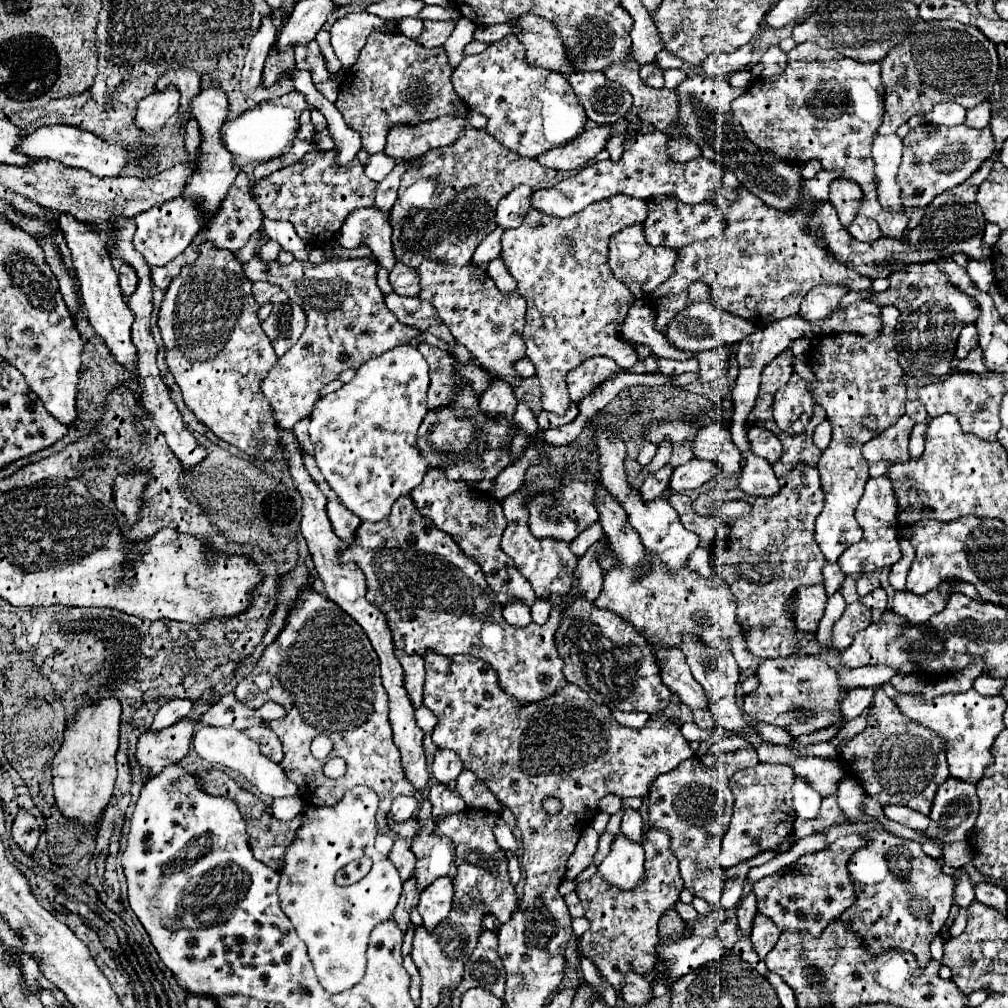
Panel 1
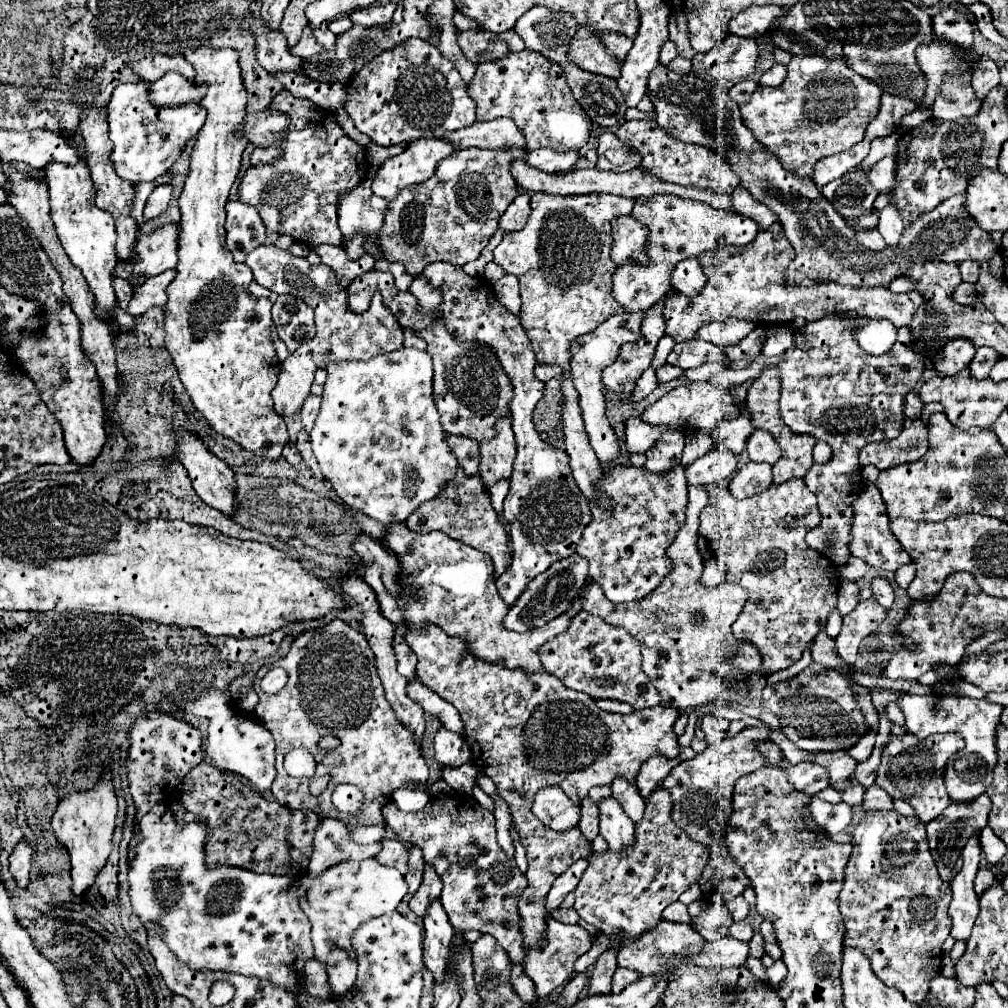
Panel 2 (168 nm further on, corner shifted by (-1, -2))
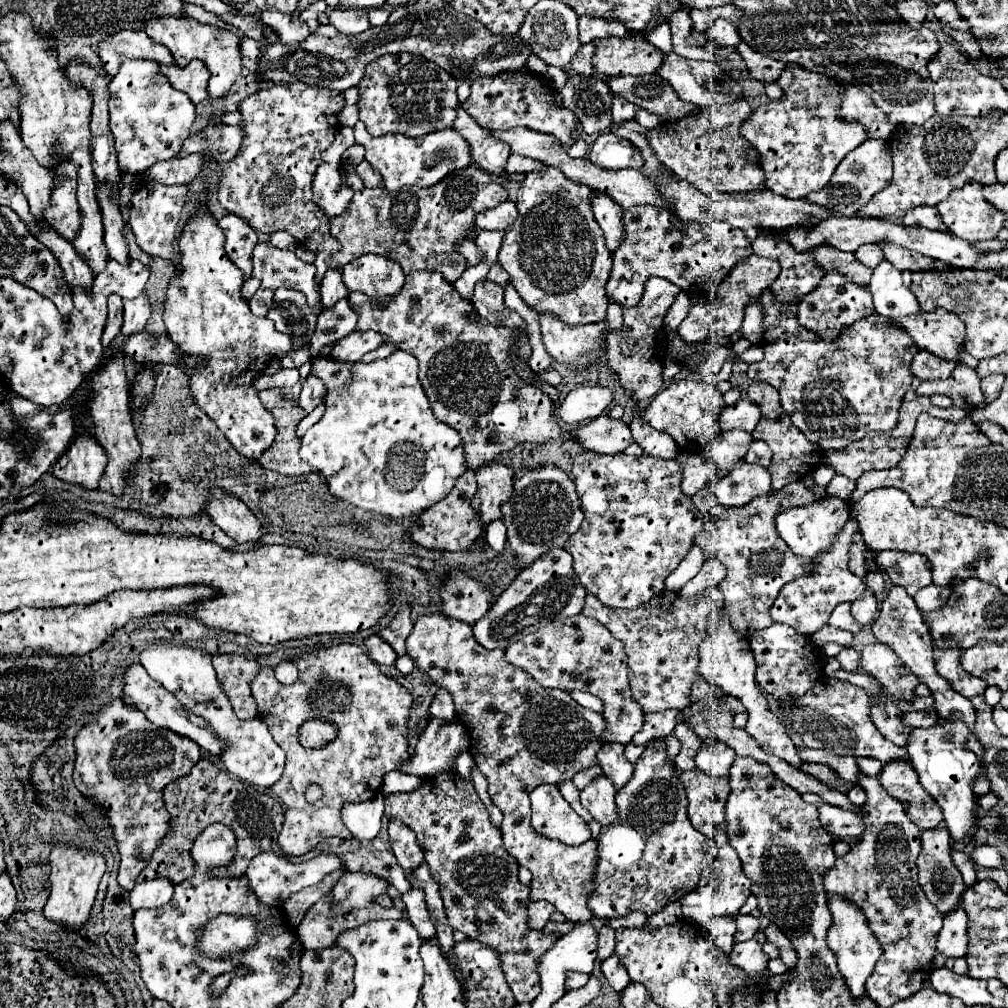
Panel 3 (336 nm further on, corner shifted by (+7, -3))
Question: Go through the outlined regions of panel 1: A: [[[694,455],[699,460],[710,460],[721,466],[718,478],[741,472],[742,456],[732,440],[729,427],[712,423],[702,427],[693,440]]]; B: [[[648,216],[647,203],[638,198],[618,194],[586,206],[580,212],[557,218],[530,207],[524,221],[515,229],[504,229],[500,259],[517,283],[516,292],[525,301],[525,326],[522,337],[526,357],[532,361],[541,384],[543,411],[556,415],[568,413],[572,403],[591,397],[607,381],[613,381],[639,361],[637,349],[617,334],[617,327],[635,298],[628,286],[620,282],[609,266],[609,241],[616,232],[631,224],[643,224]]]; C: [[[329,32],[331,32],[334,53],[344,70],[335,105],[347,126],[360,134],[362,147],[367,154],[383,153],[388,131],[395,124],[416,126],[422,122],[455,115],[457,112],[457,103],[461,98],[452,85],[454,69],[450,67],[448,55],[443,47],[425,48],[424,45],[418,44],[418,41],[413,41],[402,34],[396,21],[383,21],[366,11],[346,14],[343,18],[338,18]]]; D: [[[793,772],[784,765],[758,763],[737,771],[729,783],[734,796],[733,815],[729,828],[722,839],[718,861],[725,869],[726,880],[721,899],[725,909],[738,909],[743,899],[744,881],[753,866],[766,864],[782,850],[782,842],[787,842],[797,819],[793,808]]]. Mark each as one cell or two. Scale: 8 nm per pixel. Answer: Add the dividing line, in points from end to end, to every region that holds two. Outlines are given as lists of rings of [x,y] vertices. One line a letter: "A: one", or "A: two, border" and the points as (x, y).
A: one
B: two, border (625, 370), (606, 355), (593, 355), (584, 359), (565, 378), (572, 402)
C: two, border (400, 33), (374, 31), (367, 38), (354, 63), (344, 70)
D: two, border (776, 853), (772, 851), (762, 852), (749, 860), (741, 861), (725, 869)

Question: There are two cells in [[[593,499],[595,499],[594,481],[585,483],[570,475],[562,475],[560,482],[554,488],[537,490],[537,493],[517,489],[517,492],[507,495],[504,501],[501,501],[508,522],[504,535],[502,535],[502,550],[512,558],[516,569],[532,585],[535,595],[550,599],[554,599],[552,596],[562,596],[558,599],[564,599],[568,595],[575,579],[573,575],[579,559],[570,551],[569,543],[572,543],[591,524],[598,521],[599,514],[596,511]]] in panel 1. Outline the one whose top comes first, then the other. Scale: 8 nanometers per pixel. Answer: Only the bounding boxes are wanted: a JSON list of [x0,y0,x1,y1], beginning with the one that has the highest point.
[[526,475,599,543],[501,489,579,599]]

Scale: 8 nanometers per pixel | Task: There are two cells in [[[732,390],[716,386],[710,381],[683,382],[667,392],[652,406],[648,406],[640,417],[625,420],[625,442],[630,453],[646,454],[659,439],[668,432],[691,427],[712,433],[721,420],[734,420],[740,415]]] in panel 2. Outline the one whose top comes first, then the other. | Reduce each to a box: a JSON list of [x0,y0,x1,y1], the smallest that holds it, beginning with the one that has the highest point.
[[640,381,740,433],[625,417,675,454]]

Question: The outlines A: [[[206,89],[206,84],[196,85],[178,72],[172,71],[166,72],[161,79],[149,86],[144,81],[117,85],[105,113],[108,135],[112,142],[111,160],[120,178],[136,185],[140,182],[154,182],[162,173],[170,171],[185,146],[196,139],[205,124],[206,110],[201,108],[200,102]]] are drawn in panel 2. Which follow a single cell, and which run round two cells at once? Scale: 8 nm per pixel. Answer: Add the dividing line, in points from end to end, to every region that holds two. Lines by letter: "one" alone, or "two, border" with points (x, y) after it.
A: two, border (149, 86), (147, 88), (147, 98), (157, 107), (174, 107), (190, 102), (199, 103)

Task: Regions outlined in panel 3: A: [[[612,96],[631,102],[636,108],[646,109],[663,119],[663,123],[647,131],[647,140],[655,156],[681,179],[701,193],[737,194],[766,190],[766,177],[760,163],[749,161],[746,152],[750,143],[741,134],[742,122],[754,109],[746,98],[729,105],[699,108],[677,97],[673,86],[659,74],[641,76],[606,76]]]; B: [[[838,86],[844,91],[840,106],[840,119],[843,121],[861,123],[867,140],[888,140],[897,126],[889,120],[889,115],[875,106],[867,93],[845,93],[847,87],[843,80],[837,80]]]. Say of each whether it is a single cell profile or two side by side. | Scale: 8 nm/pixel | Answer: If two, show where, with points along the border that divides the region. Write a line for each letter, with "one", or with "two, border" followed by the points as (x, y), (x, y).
A: two, border (700, 110), (693, 115), (687, 115), (679, 119), (663, 120)
B: one

